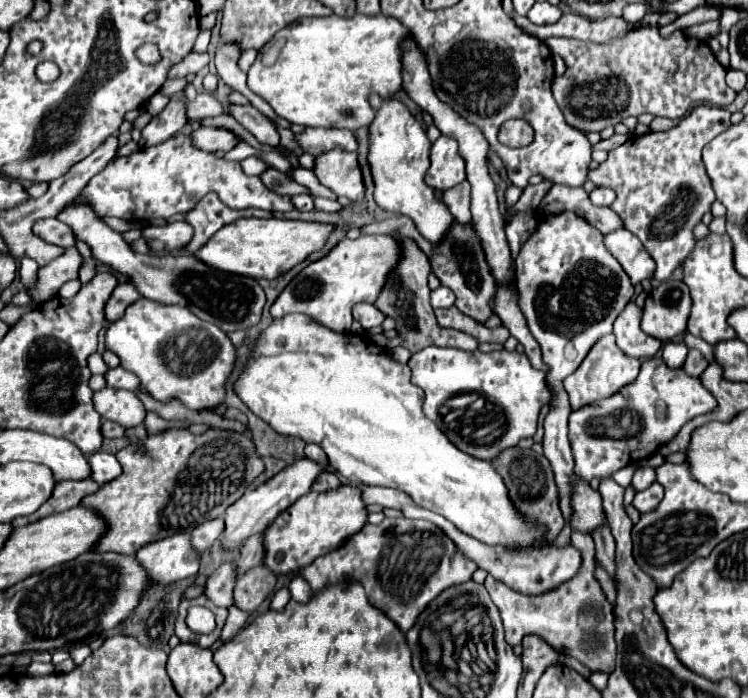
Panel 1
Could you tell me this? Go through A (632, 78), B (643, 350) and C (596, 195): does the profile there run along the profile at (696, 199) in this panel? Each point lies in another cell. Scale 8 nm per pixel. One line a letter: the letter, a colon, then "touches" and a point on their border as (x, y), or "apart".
A: touches (699, 105)
B: apart
C: touches (612, 189)

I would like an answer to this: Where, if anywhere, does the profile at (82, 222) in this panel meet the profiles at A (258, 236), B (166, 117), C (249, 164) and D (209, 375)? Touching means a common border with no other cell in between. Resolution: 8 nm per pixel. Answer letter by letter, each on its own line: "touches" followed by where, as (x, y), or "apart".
A: touches (224, 270)
B: apart
C: apart
D: touches (189, 310)

